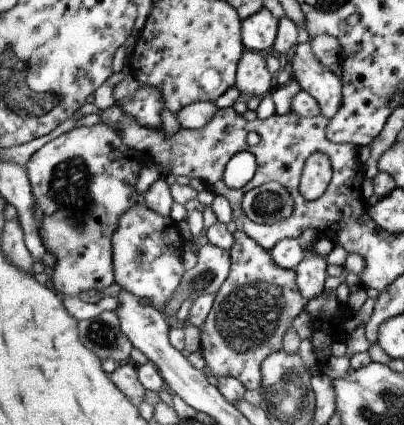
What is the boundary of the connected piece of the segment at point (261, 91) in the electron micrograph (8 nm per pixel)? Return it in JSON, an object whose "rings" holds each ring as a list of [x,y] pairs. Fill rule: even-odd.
{"rings":[[[248,50],[242,54],[240,64],[237,69],[237,85],[242,91],[244,98],[247,99],[252,96],[266,97],[275,89],[274,73],[268,71],[268,65],[266,65],[265,53]]]}

